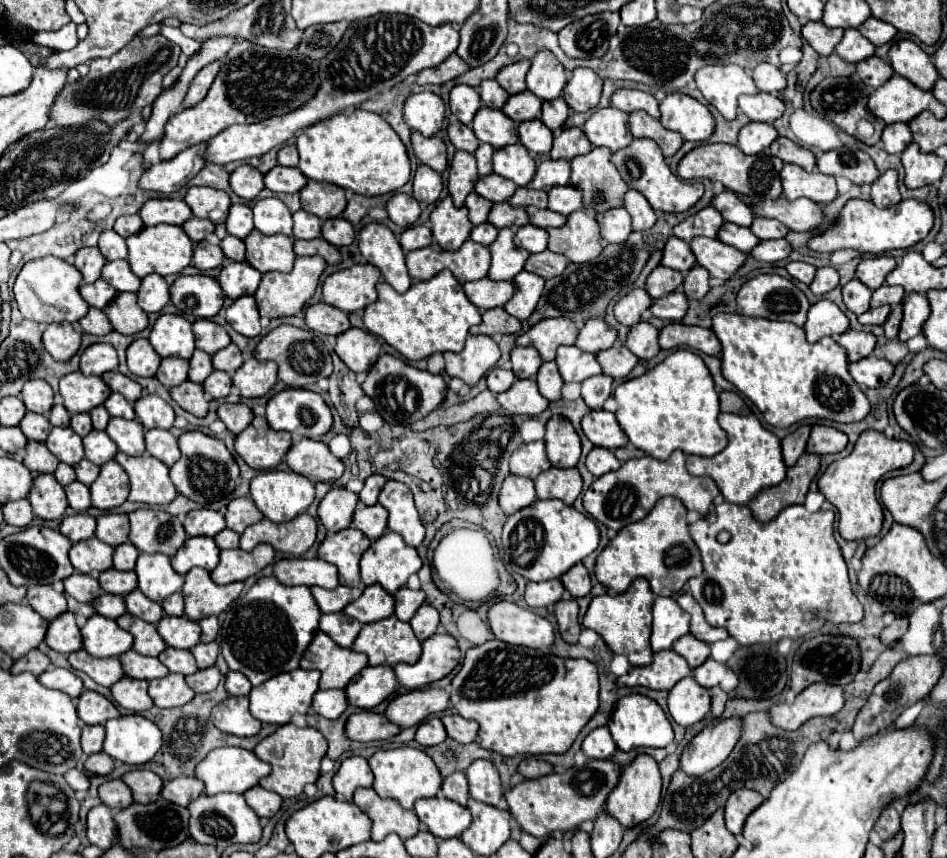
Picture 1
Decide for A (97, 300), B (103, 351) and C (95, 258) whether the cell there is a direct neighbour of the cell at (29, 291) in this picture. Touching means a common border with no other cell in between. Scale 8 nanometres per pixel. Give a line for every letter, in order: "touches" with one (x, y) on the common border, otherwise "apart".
A: touches (82, 295)
B: apart
C: touches (79, 271)

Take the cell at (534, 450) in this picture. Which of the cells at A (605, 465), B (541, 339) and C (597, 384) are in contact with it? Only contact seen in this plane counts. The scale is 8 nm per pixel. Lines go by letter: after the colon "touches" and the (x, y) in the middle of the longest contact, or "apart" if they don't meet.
A: apart
B: apart
C: apart

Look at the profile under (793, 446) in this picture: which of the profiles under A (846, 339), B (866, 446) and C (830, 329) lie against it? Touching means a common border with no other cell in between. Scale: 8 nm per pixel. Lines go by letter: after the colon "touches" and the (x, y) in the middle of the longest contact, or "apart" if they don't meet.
A: apart
B: apart
C: apart

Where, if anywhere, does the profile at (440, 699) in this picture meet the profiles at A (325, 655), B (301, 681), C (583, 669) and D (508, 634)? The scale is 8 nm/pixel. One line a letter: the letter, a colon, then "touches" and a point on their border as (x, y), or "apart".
A: apart
B: apart
C: touches (449, 699)
D: apart

